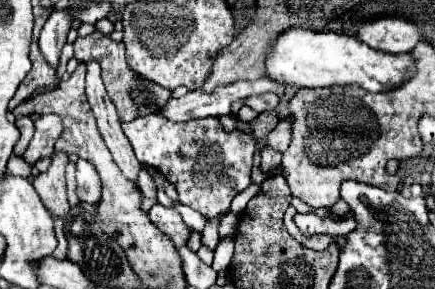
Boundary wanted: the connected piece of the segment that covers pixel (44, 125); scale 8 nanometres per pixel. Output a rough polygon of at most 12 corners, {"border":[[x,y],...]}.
{"border":[[44,114],[22,158],[32,164],[50,156],[62,134],[62,118]]}

